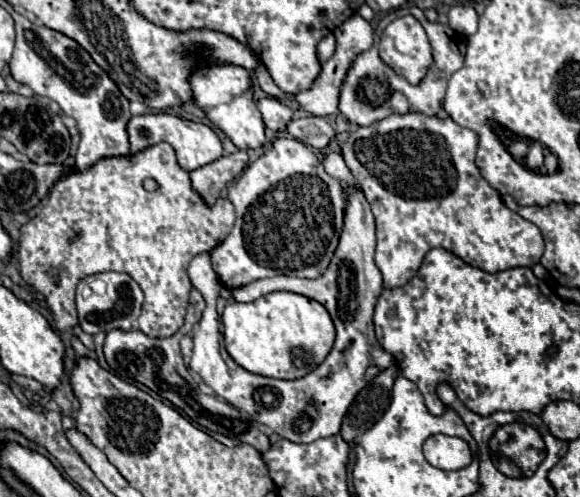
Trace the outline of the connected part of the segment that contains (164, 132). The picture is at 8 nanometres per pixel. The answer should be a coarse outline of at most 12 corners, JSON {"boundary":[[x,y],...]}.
{"boundary":[[167,113],[131,117],[131,153],[167,141],[185,171],[223,155],[211,127]]}

